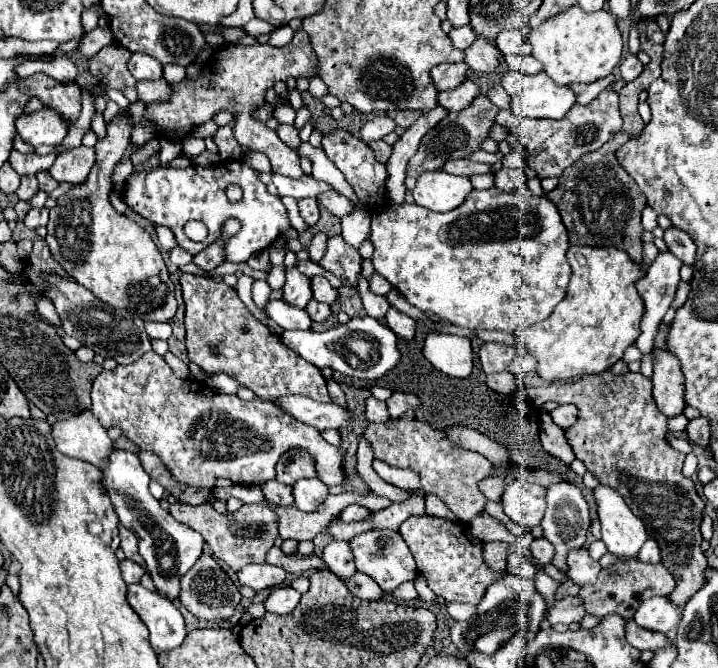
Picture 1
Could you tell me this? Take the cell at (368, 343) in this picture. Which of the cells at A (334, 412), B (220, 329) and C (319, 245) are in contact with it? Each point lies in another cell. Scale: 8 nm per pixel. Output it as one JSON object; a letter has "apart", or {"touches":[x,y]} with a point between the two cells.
{"A":"apart","B":{"touches":[297,354]},"C":"apart"}

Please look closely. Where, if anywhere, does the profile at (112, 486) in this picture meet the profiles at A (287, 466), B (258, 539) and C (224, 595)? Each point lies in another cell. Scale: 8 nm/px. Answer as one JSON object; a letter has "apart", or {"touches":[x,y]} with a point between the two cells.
{"A":"apart","B":{"touches":[187,525]},"C":{"touches":[185,573]}}

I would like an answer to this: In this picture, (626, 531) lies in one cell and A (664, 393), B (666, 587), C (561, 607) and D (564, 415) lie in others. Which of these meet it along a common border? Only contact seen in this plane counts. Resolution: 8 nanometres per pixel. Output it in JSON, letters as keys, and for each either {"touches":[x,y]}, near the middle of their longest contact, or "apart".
{"A":"apart","B":{"touches":[628,561]},"C":"apart","D":"apart"}

